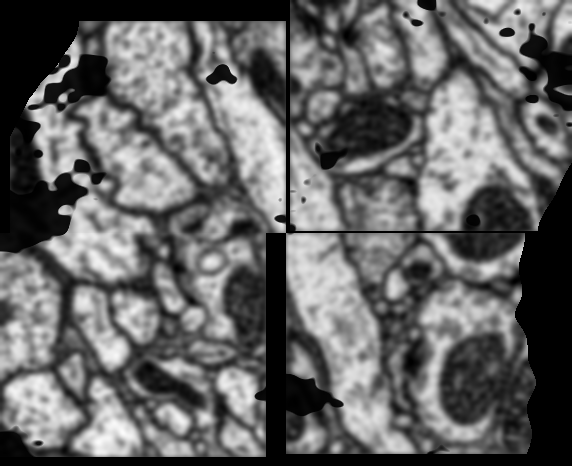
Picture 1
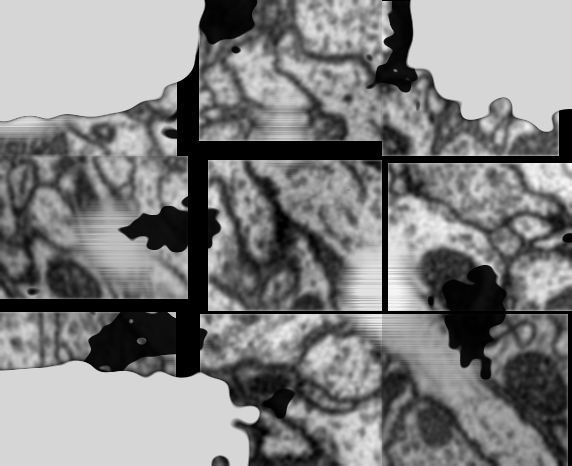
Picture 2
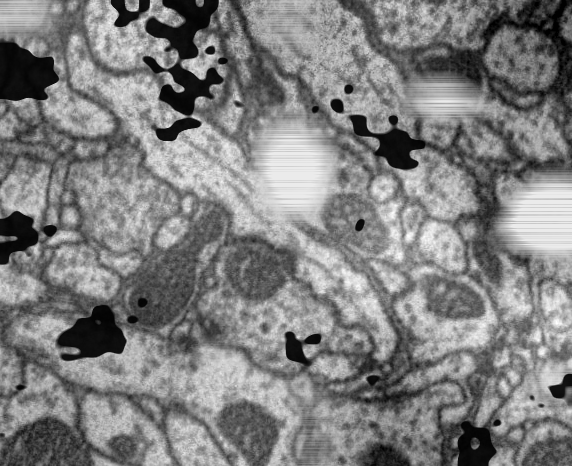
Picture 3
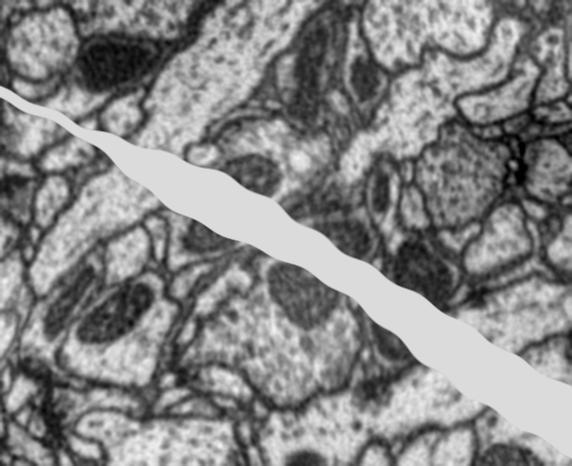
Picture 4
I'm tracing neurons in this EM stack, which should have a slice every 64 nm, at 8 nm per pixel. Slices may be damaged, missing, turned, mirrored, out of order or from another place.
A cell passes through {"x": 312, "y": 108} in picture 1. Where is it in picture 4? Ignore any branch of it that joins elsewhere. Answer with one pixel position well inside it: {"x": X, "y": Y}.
{"x": 412, "y": 204}

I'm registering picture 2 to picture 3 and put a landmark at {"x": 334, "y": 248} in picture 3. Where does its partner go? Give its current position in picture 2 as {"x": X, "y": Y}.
{"x": 509, "y": 406}

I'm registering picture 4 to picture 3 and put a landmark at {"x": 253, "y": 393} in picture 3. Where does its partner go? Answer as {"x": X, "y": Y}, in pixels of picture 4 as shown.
{"x": 302, "y": 432}

